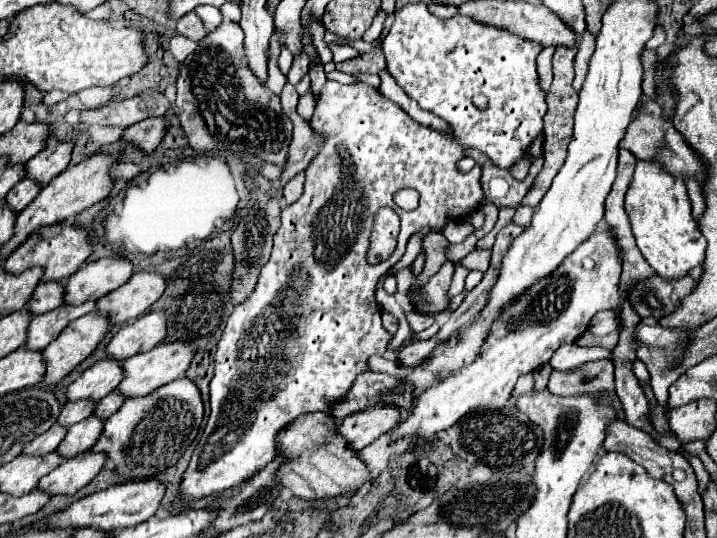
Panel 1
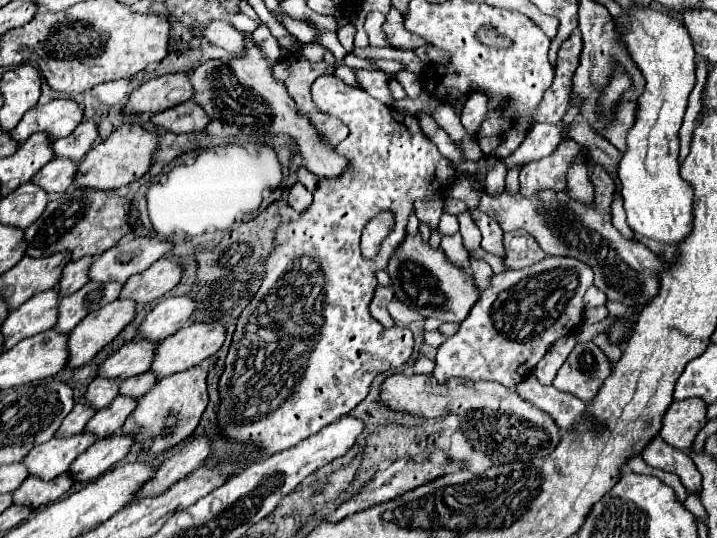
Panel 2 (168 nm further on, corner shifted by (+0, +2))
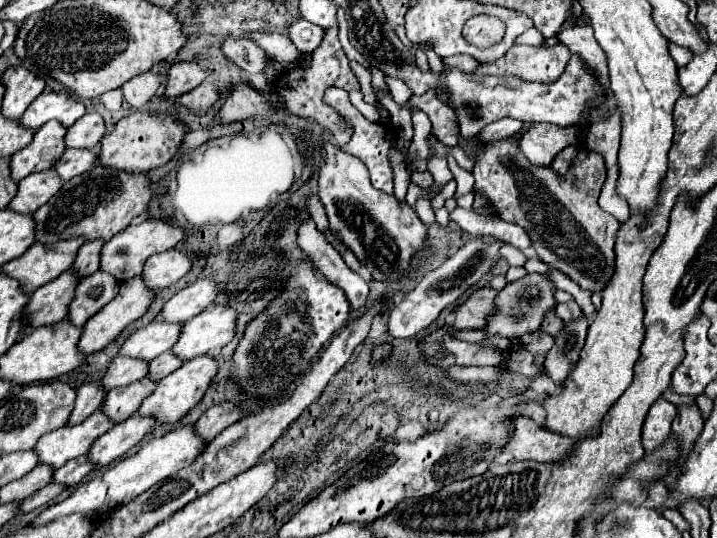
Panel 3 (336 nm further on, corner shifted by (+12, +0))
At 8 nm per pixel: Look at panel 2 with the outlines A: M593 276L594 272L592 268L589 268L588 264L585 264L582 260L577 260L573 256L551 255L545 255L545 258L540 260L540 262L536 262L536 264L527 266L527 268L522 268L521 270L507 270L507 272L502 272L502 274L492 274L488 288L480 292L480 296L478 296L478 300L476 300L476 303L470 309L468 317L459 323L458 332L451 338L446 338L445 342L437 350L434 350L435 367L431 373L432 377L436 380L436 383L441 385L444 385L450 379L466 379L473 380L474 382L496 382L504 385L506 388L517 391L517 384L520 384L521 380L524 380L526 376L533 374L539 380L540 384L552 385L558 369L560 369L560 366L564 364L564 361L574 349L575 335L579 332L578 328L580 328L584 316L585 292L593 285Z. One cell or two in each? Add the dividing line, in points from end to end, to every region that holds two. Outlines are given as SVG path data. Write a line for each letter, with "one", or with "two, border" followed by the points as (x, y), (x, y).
A: two, border (574, 335), (567, 335), (559, 339), (533, 368), (533, 373)

